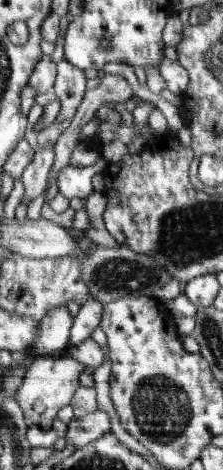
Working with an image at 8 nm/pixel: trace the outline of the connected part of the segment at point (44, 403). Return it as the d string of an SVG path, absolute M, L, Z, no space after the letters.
M68 355L60 358L35 357L29 362L25 370L23 383L17 388L17 401L23 410L24 417L28 424L47 427L53 423L53 419L59 417L59 413L65 406L69 406L80 389L79 375L87 371L83 363Z

